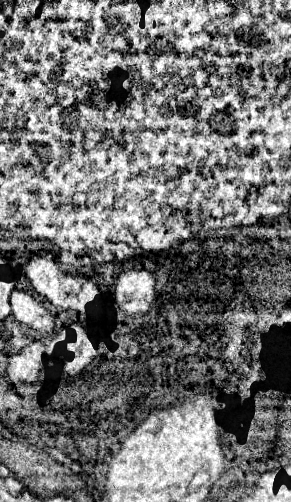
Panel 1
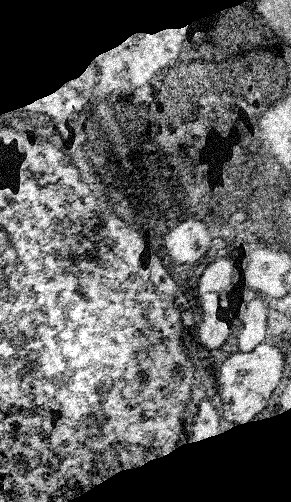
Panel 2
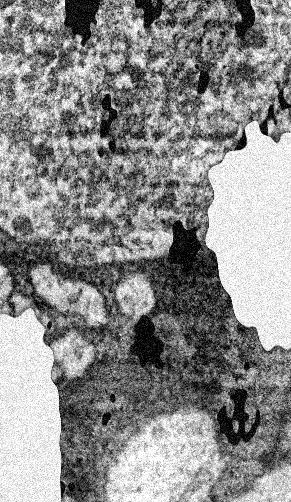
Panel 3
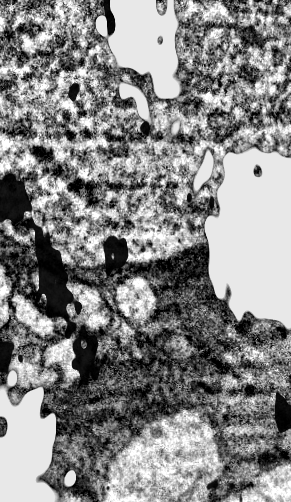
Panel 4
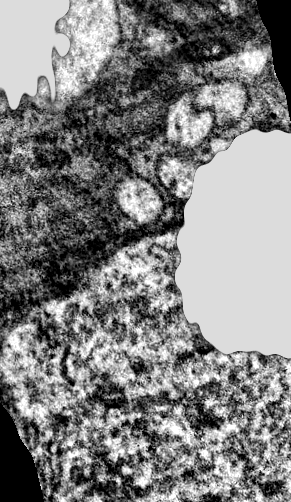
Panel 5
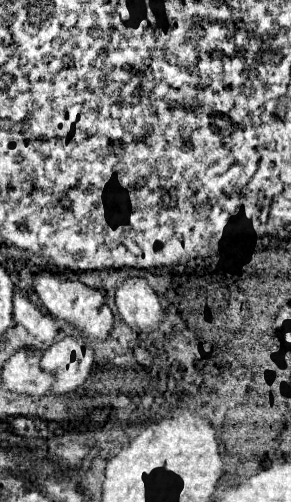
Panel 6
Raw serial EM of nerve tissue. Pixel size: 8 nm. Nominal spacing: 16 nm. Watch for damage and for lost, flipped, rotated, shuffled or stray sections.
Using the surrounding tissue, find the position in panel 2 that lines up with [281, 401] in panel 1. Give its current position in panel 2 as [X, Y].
[218, 62]

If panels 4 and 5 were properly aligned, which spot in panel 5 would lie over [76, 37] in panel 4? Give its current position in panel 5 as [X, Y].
[274, 435]

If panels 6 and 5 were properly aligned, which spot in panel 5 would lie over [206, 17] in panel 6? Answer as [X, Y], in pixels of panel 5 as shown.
[156, 493]

